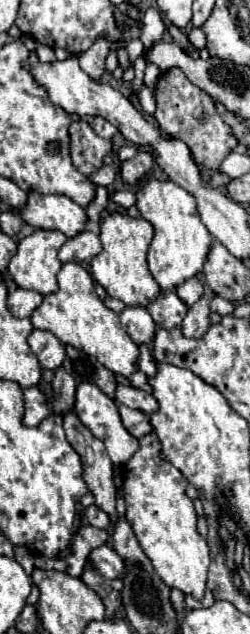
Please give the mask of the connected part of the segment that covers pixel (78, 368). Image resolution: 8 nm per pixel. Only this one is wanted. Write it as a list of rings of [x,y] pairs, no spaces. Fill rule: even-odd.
[[[66,346],[66,358],[62,362],[64,370],[76,380],[76,382],[92,382],[96,384],[104,394],[114,398],[116,390],[116,378],[110,370],[106,370],[94,356],[88,356],[86,352]]]

